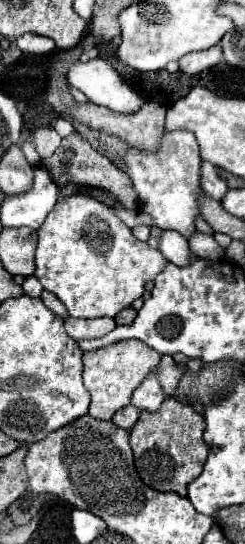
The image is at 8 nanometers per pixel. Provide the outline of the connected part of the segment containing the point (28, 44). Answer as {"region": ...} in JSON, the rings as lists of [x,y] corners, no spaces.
{"region":[[[22,34],[16,38],[16,44],[24,54],[49,54],[56,48],[52,39],[38,34]]]}

